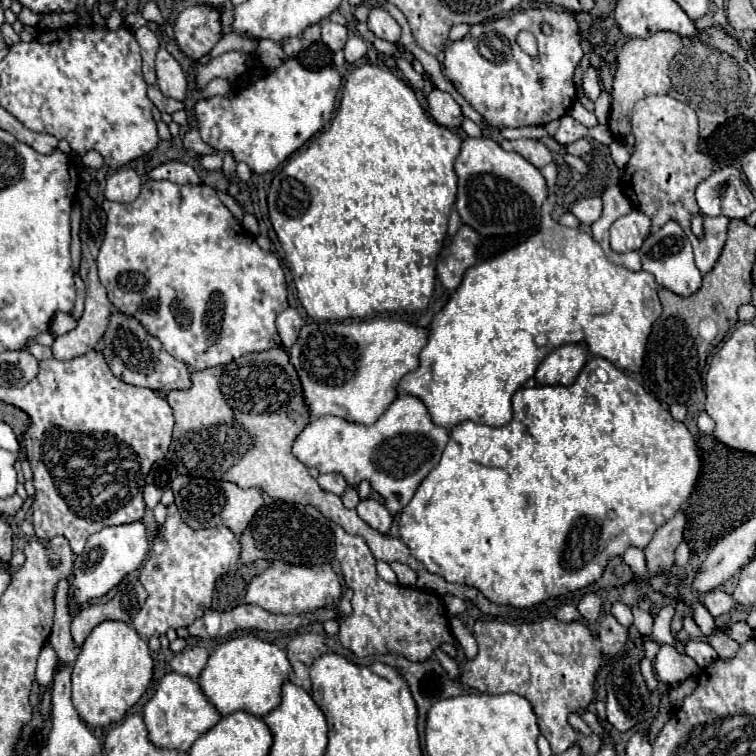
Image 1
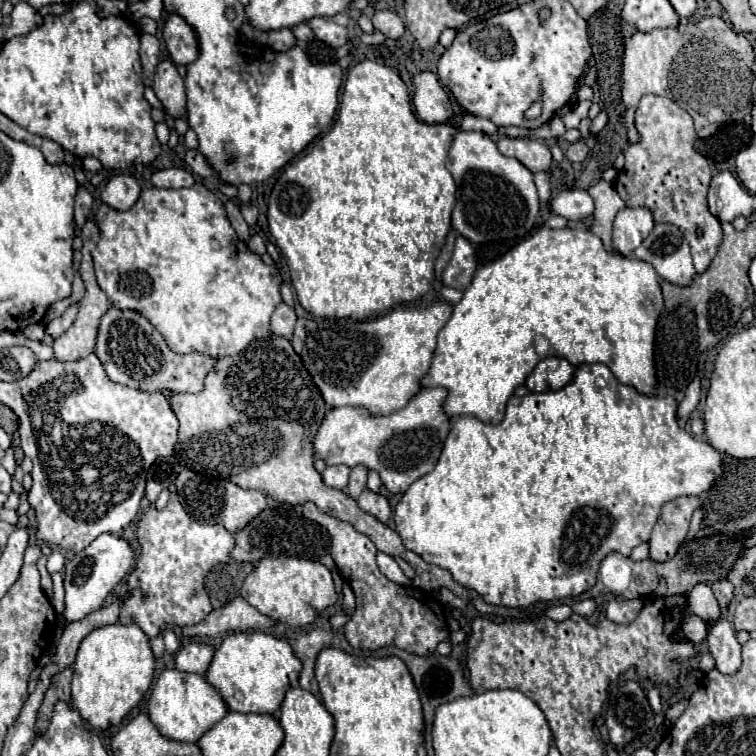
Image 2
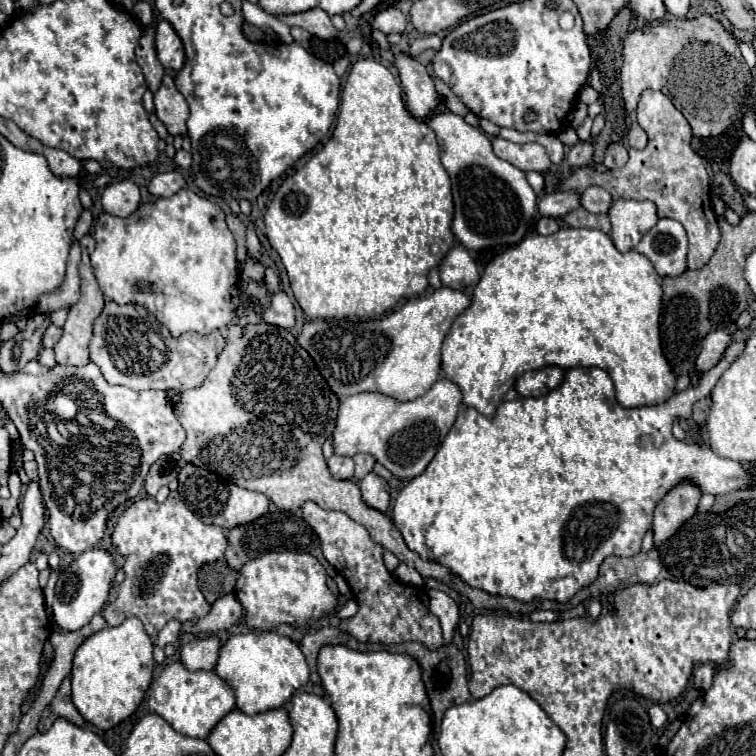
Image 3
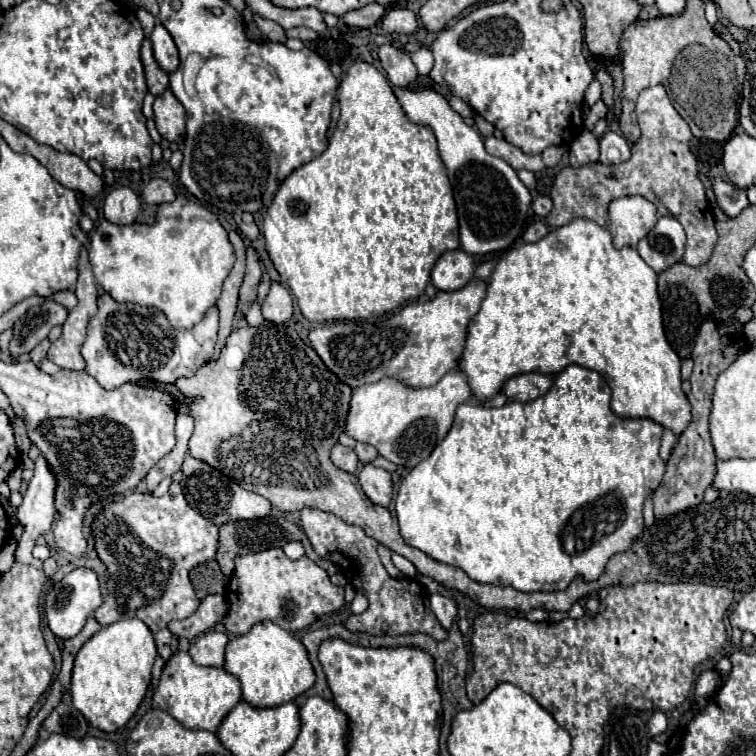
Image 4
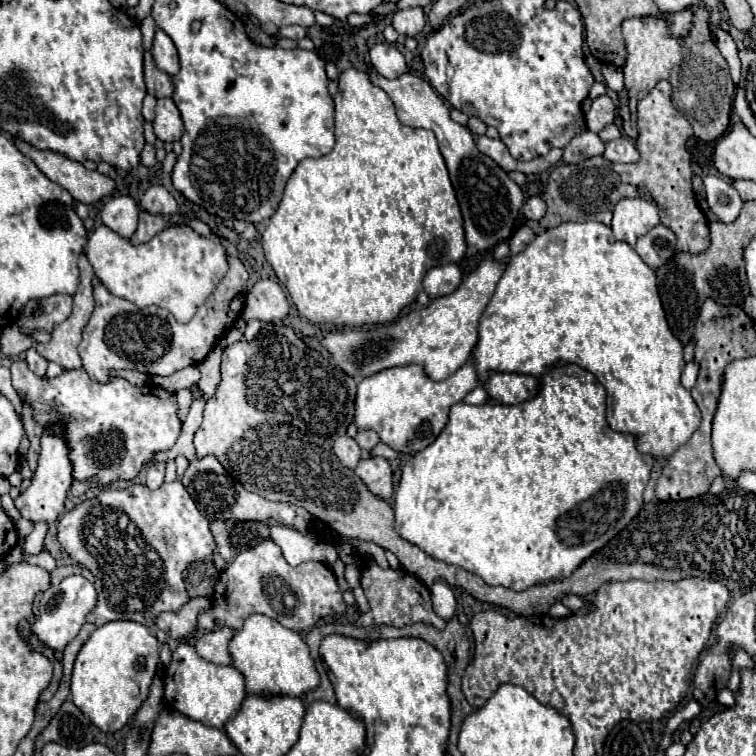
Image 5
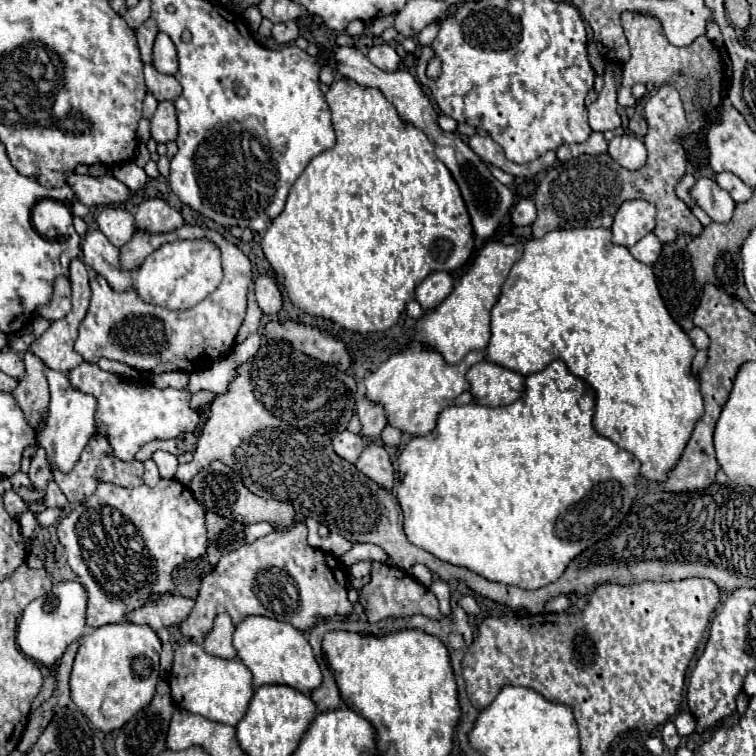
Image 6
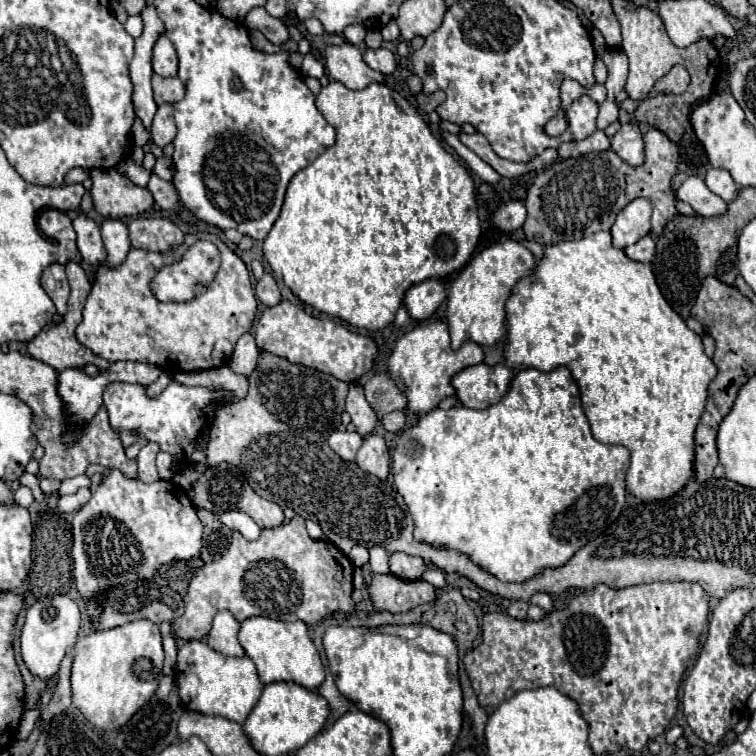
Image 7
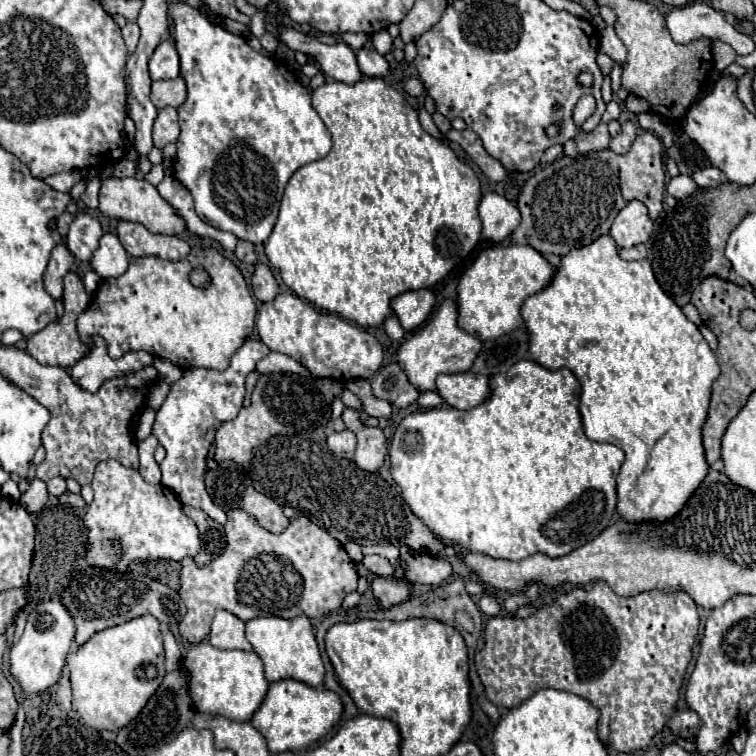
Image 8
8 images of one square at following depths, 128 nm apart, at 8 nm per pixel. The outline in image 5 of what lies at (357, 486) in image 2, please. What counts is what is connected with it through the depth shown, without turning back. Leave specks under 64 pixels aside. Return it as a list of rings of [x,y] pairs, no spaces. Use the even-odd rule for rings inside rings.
[[[358,430],[356,442],[360,444],[360,448],[364,448],[364,450],[370,452],[370,450],[380,442],[380,436],[378,436],[378,432],[374,432],[374,430]]]

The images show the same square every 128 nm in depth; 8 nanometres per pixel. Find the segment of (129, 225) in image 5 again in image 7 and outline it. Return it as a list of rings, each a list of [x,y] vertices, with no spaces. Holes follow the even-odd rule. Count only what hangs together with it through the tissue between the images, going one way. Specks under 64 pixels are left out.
[[[106,220],[102,224],[102,242],[106,248],[106,260],[102,264],[106,268],[118,268],[130,252],[128,226],[122,220]]]

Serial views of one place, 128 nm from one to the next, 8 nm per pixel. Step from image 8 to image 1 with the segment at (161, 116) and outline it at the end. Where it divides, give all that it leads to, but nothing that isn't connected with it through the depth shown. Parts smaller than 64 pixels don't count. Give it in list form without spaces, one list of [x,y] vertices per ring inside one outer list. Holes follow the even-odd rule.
[[[164,46],[158,50],[158,56],[156,56],[156,78],[158,78],[156,84],[166,98],[174,98],[180,102],[186,98],[186,92],[188,92],[186,76],[180,64],[166,52]]]

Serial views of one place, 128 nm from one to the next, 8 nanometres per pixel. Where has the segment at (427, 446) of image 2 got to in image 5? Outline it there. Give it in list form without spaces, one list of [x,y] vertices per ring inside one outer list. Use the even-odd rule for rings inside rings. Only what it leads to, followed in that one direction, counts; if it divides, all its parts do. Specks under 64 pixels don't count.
[[[466,362],[462,368],[458,368],[452,376],[448,376],[442,382],[432,380],[420,364],[386,368],[364,378],[358,384],[354,422],[358,430],[376,430],[380,434],[380,440],[398,450],[400,454],[412,454],[436,440],[436,436],[448,422],[450,406],[462,402],[462,398],[478,384],[480,380],[476,374],[476,366],[472,362]]]

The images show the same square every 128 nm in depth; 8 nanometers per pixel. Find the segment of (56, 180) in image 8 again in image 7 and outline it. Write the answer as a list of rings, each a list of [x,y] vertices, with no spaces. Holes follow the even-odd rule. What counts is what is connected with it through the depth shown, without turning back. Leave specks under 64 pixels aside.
[[[72,168],[66,176],[64,176],[64,182],[62,186],[68,186],[68,184],[76,184],[76,182],[84,182],[88,178],[88,172],[82,170],[82,168]]]

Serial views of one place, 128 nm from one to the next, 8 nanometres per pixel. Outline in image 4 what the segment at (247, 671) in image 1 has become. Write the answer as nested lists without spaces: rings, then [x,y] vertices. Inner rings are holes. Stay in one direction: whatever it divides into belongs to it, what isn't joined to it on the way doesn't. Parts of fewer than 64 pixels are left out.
[[[270,620],[254,624],[248,634],[236,636],[228,642],[224,670],[240,680],[242,700],[260,708],[272,708],[284,702],[292,702],[316,682],[314,668],[308,660],[304,644],[288,630]]]

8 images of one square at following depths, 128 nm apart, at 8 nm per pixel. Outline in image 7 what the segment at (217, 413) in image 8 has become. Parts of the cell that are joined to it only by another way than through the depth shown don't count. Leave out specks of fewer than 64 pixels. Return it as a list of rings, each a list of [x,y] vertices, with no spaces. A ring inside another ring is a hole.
[[[112,382],[104,390],[104,406],[110,414],[112,428],[120,434],[124,446],[130,446],[138,434],[146,440],[160,444],[160,448],[172,454],[174,468],[186,468],[190,464],[190,456],[196,450],[196,438],[200,430],[214,420],[214,414],[220,404],[230,404],[236,398],[220,388],[202,388],[202,386],[182,386],[178,382],[170,382],[168,388],[158,398],[148,398],[144,386]],[[232,512],[232,514],[222,514],[220,516],[220,522],[226,526],[226,528],[234,528],[238,532],[244,534],[244,538],[248,540],[256,540],[260,536],[260,528],[258,524],[244,512]]]

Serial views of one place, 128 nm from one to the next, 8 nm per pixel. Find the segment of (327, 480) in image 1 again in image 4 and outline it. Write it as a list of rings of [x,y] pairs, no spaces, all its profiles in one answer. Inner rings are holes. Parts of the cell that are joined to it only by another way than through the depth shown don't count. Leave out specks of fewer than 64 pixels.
[[[336,444],[334,448],[332,448],[332,462],[340,468],[340,470],[344,470],[344,472],[352,472],[352,474],[356,474],[358,472],[358,456],[356,456],[356,452],[352,450],[352,448],[346,448],[346,446],[342,446],[342,444]]]

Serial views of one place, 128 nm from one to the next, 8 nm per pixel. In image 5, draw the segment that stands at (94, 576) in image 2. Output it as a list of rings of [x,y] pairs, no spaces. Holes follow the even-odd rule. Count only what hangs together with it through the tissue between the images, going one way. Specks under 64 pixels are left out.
[[[80,574],[64,578],[58,586],[50,586],[42,596],[38,604],[38,616],[30,622],[30,632],[32,636],[46,648],[54,652],[62,652],[70,640],[76,638],[78,630],[86,622],[86,614],[94,608],[96,604],[96,590],[90,580],[86,580]]]

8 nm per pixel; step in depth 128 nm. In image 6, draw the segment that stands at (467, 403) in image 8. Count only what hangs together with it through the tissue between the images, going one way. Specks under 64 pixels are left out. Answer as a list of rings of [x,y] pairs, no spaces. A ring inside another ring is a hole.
[[[490,360],[474,364],[466,380],[470,384],[470,394],[482,406],[504,406],[520,398],[524,390],[524,376],[502,368]]]

